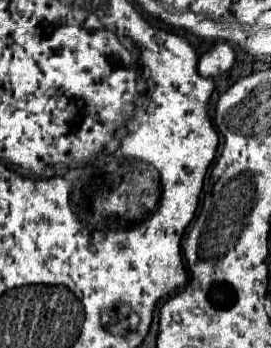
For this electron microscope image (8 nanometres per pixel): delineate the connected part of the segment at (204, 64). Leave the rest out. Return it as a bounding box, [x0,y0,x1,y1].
[199,41,235,77]

